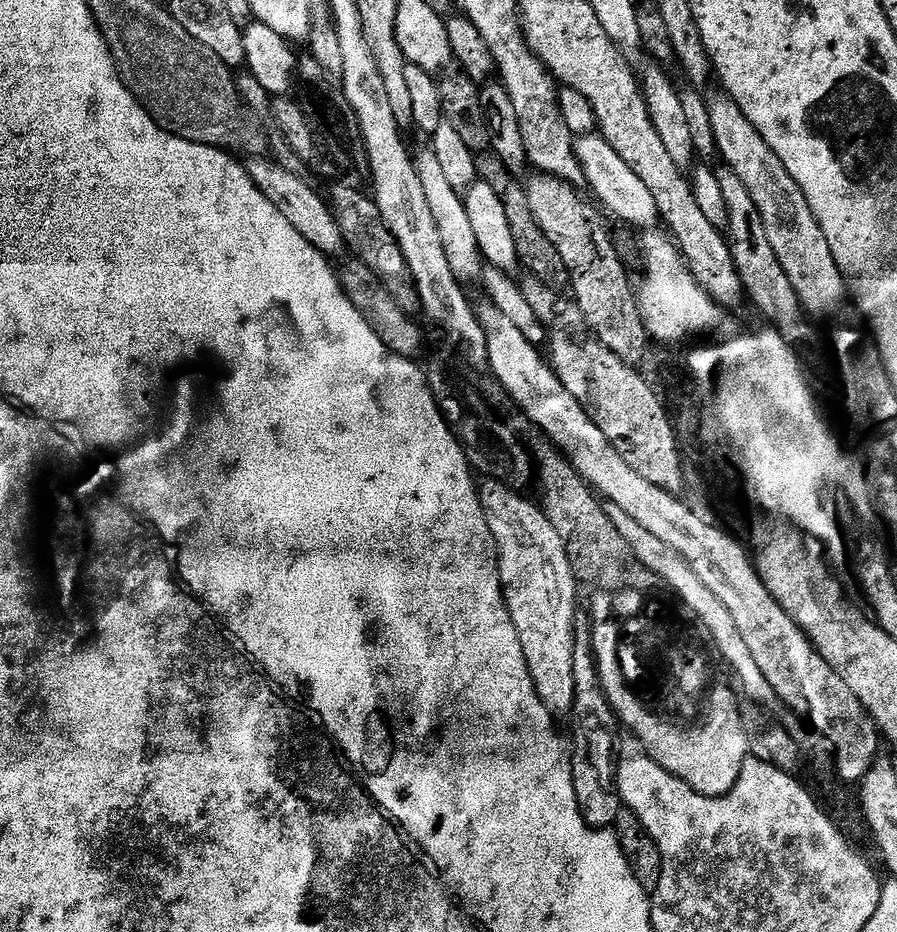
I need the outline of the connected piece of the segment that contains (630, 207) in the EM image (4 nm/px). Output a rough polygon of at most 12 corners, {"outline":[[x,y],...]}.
{"outline":[[599,134],[577,135],[575,156],[595,199],[651,229],[654,198]]}

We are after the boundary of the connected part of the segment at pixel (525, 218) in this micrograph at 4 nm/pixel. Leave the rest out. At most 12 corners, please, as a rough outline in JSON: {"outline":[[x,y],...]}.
{"outline":[[476,156],[514,237],[517,261],[539,280],[562,272],[554,242],[530,214],[527,187],[497,156]]}

